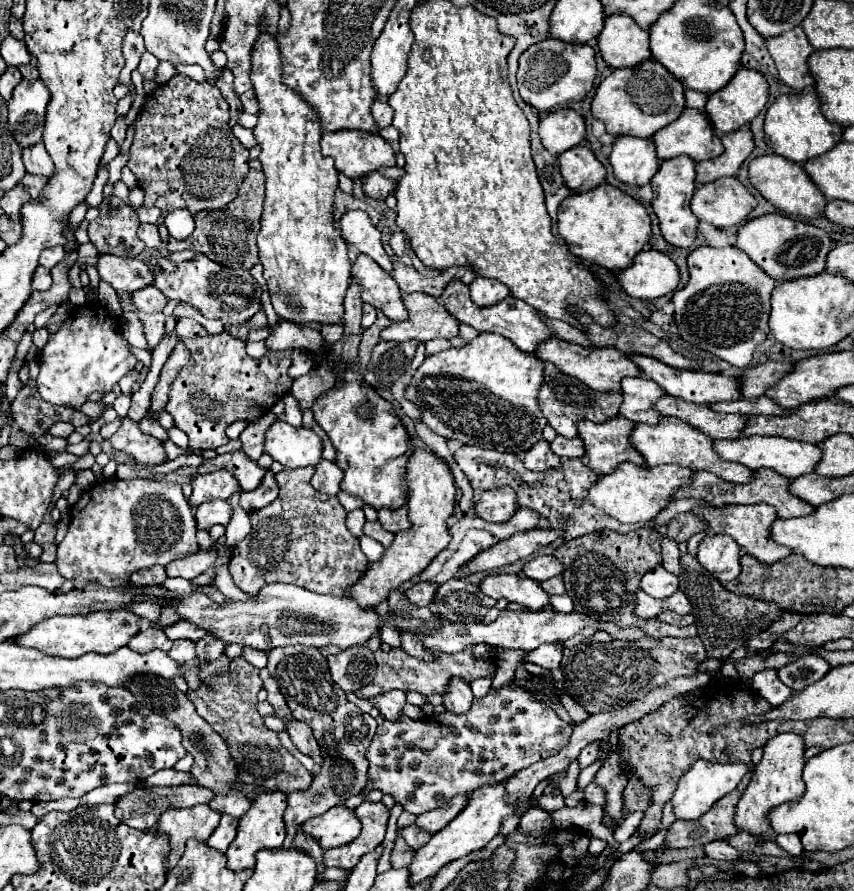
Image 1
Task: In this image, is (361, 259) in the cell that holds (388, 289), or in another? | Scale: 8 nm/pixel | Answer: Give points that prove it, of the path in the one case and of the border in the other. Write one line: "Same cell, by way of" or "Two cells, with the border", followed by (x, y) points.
Same cell, by way of (372, 279)

